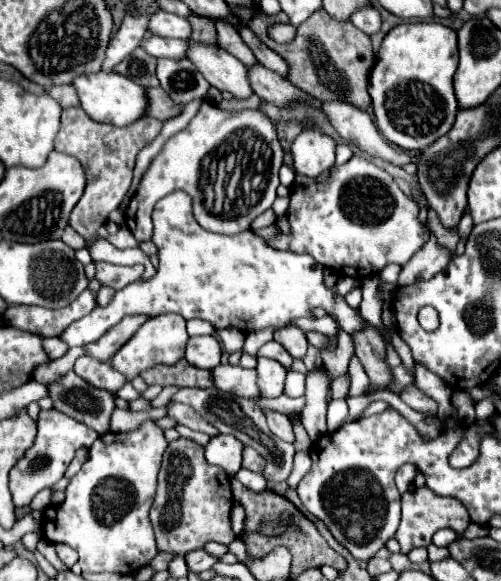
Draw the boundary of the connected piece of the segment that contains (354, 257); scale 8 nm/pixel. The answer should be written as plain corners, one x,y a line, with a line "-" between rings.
352,156
344,166
330,168
318,178
296,174
286,218
292,234
270,240
274,248
308,252
322,266
354,278
374,276
386,264
404,266
430,236
418,222
416,202
396,186
388,172
362,156

